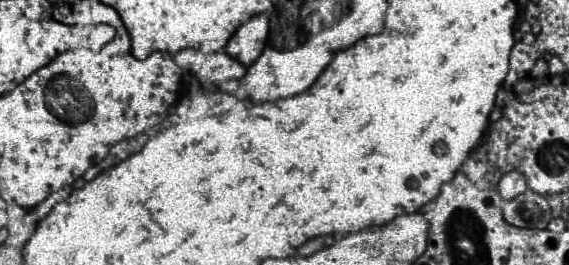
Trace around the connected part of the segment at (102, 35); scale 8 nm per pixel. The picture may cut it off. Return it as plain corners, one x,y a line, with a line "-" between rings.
109,24
95,26
93,32
91,32
89,38
87,38
87,48
91,48
93,52
97,52
97,50
101,50
101,48
103,48
109,40
113,40
113,38
115,38
113,26
109,26

